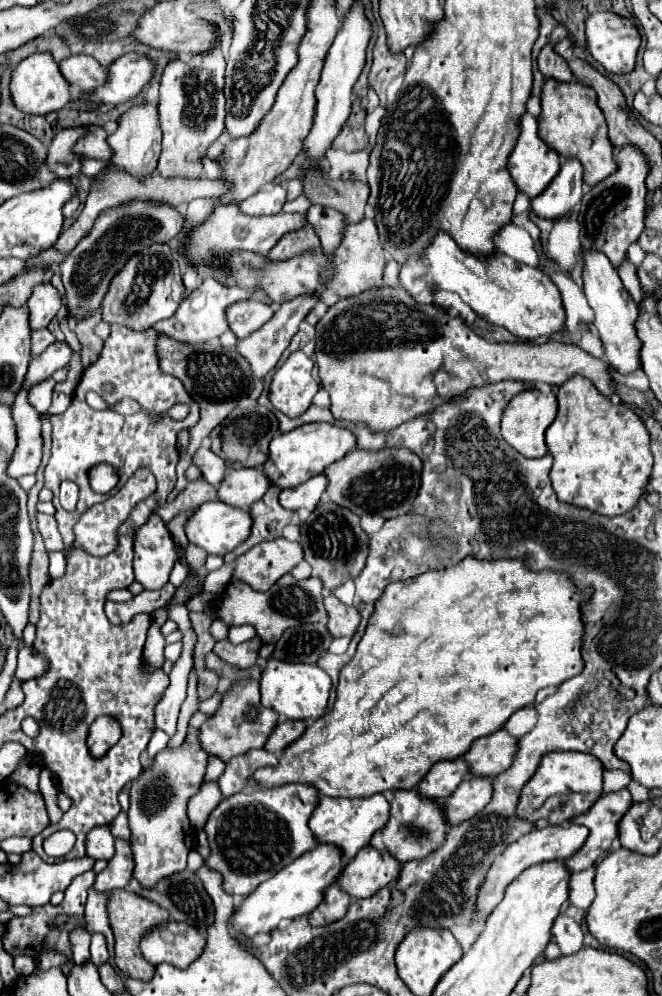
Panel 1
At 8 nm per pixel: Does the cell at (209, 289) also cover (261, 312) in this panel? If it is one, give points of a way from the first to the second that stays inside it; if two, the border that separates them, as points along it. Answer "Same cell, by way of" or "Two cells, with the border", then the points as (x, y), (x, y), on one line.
Two cells, with the border (229, 331), (228, 321), (226, 320), (227, 307), (230, 307), (230, 304), (234, 304), (234, 302), (239, 302), (247, 299), (255, 299), (258, 297)

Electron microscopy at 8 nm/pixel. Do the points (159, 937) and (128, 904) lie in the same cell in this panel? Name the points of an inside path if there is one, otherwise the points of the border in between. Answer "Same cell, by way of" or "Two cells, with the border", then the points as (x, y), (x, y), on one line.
Two cells, with the border (155, 967), (144, 958), (139, 945), (142, 938), (148, 932), (151, 932), (159, 925), (169, 922), (169, 919), (171, 919)

